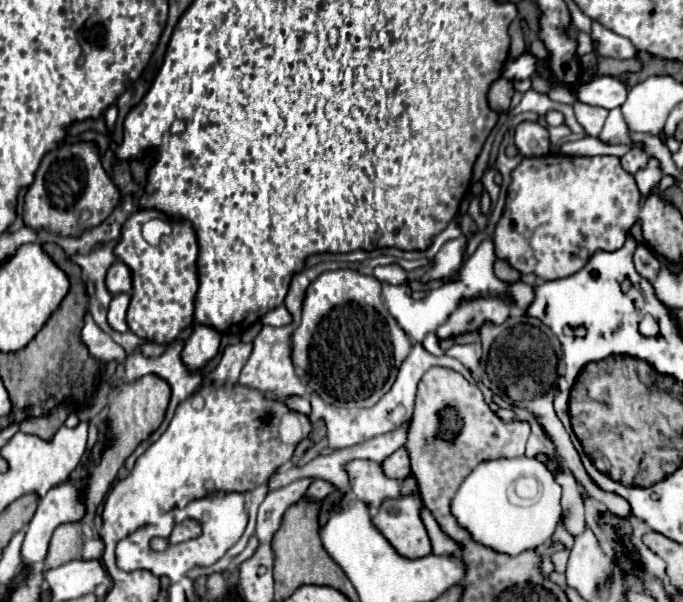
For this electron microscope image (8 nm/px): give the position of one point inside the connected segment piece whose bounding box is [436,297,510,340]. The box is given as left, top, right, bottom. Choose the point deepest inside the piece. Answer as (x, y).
(471, 314)

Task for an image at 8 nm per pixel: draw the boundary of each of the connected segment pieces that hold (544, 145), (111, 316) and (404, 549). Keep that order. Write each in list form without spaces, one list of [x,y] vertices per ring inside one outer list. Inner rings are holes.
[[[520,122],[514,130],[514,142],[522,156],[544,156],[550,148],[548,130],[538,122]]]
[[[116,294],[112,298],[112,302],[110,302],[110,308],[108,308],[108,324],[116,332],[128,332],[128,326],[126,326],[128,300],[130,300],[128,294]]]
[[[408,494],[384,500],[372,518],[374,526],[406,558],[422,558],[432,552],[426,528],[420,520],[420,508],[420,496]]]

